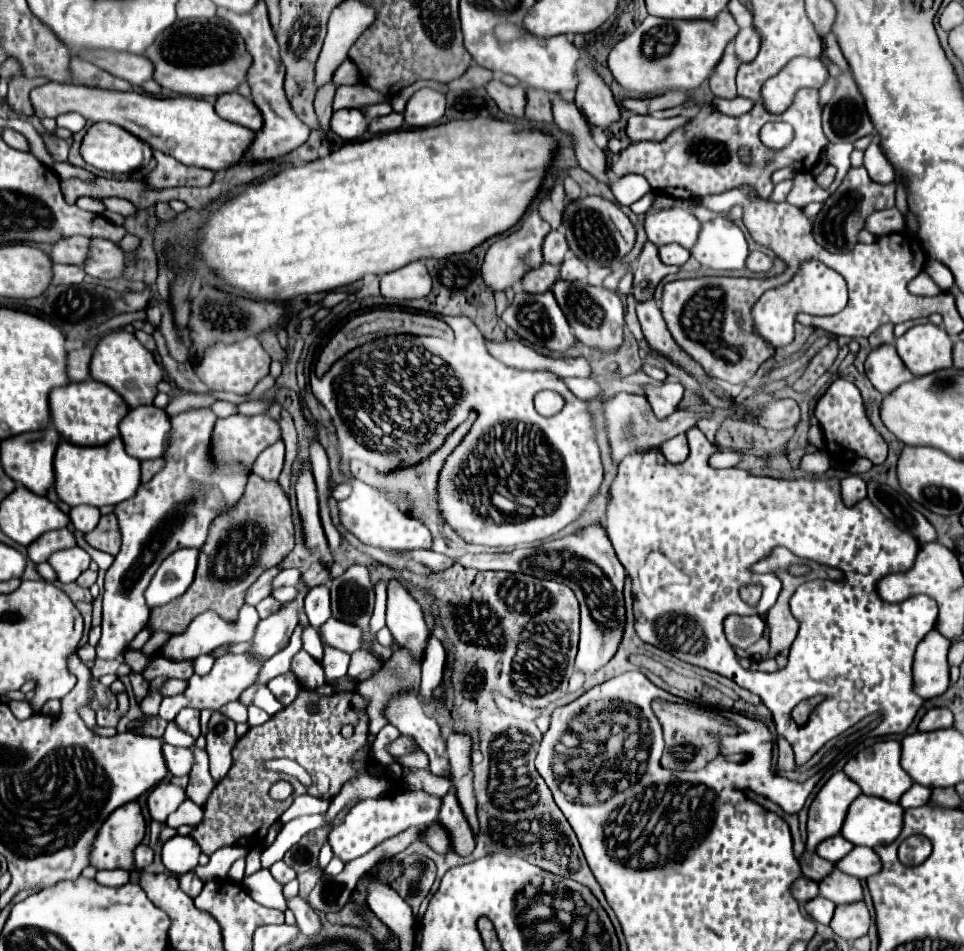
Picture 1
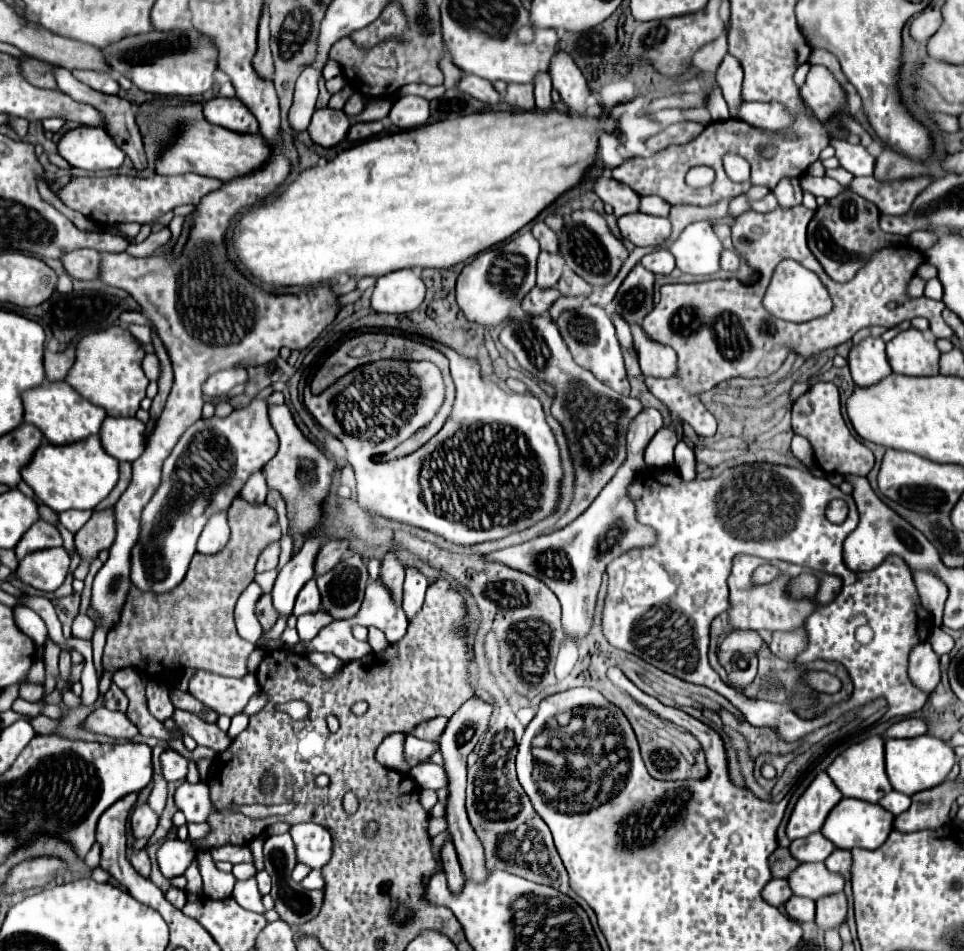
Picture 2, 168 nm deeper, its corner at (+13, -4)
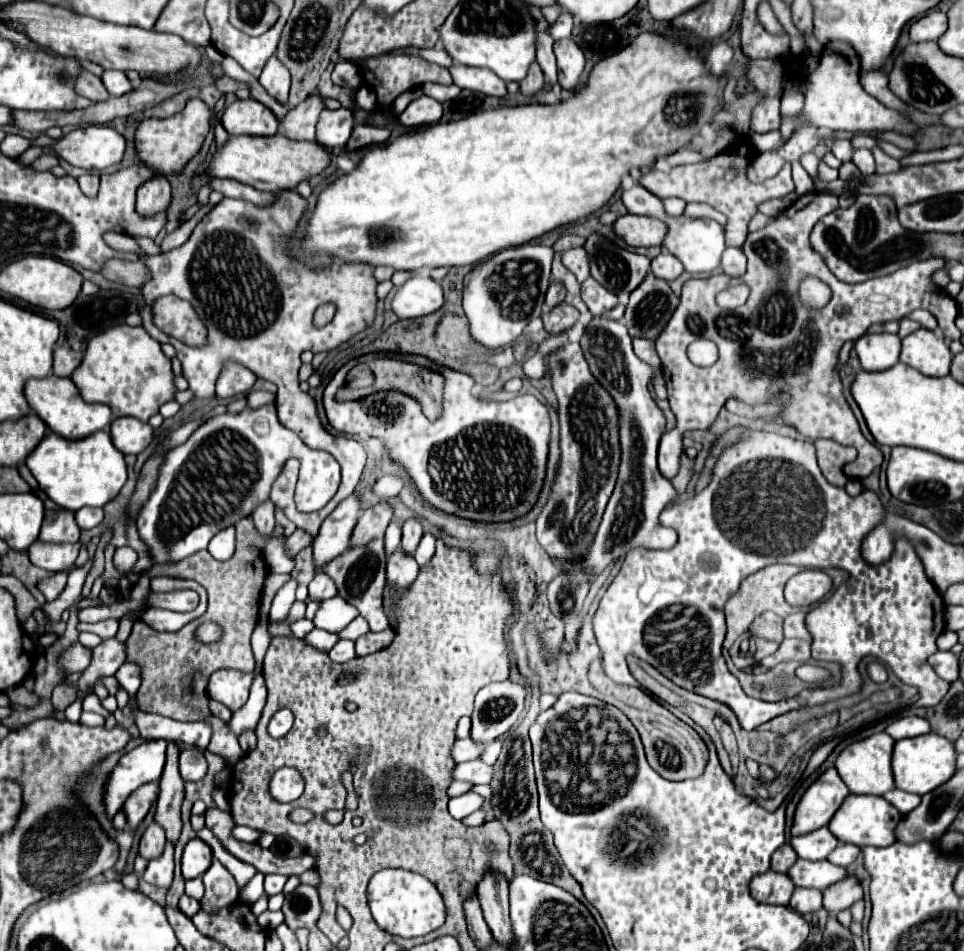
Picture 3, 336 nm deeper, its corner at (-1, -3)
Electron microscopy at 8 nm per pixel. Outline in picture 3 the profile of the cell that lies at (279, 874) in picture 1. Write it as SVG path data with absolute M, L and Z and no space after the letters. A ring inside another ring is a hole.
M265 875L265 893L271 897L271 895L277 895L283 891L287 883L287 877L285 875Z

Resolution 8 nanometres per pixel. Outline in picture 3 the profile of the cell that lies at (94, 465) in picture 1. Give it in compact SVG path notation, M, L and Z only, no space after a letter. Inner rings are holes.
M97 431L87 439L69 441L57 433L47 433L43 443L27 457L27 467L39 481L39 487L59 507L77 511L81 507L105 507L127 481L127 465L123 453L111 443L107 431Z

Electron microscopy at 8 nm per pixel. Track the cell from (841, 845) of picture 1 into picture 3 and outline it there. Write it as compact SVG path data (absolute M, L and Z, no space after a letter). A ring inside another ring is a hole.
M823 827L819 831L793 837L791 845L801 859L821 861L821 859L827 859L829 853L839 845L839 839L835 839L835 835L827 827Z

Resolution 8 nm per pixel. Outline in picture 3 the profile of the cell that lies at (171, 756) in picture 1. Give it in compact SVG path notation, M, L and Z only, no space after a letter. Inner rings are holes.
M185 749L179 757L179 769L183 781L199 781L207 773L207 761L203 757L203 751L199 749Z

